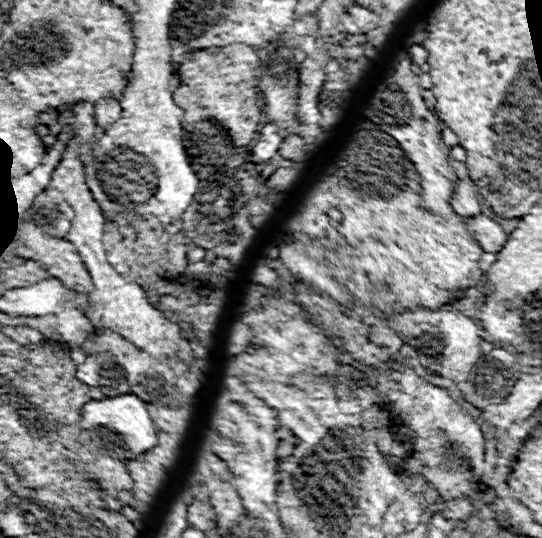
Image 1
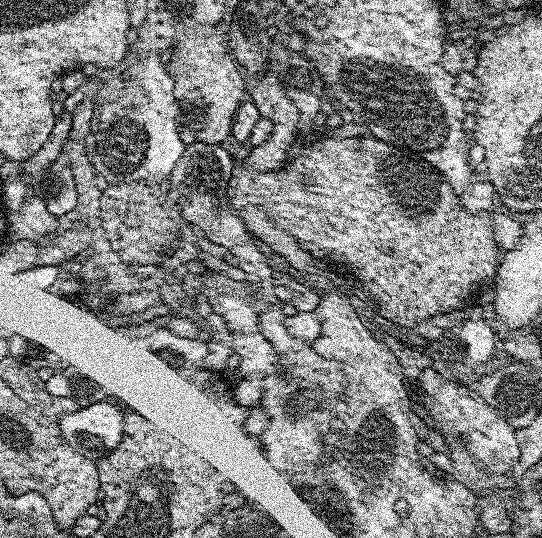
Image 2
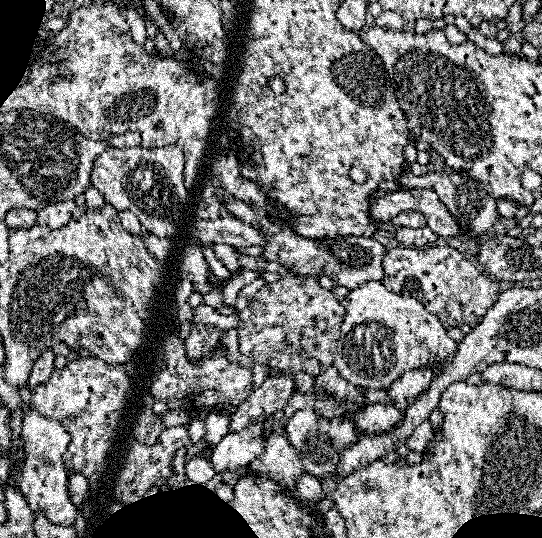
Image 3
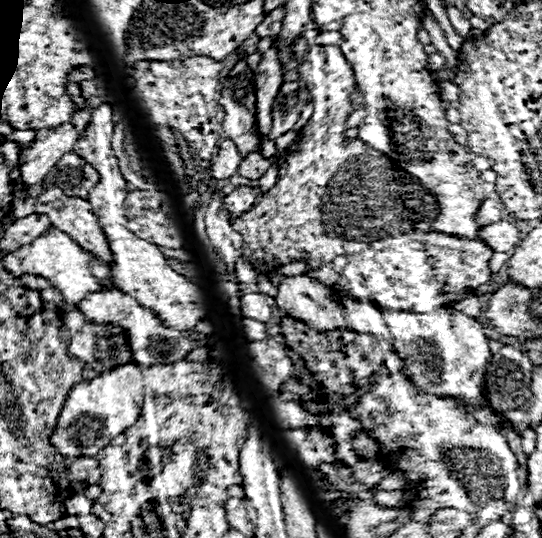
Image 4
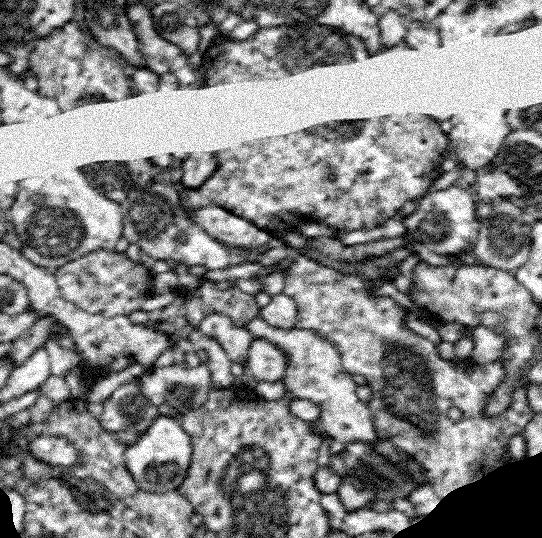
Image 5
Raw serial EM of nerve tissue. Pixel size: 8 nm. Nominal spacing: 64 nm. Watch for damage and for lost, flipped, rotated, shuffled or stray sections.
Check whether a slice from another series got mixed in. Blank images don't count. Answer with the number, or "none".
none

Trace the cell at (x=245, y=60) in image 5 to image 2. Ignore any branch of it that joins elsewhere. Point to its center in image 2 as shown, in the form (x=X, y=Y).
(x=371, y=198)

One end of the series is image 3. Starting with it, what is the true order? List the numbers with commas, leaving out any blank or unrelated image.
3, 2, 5, 1, 4

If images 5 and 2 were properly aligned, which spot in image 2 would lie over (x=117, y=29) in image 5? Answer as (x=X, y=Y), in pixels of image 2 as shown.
(x=256, y=55)

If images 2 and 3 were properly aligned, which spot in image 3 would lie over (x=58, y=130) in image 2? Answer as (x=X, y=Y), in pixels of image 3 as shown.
(x=372, y=453)

